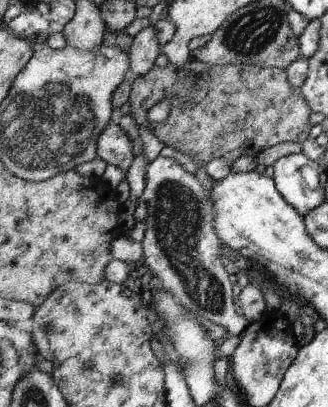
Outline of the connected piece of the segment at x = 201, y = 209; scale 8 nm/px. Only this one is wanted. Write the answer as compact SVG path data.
M158 156L146 166L146 185L137 198L137 204L146 204L148 210L146 231L141 242L141 263L148 266L154 276L161 280L162 288L170 290L174 298L191 314L221 325L231 335L240 336L251 322L235 310L229 273L223 268L219 254L221 242L213 226L216 206L199 180L186 172L174 159Z

